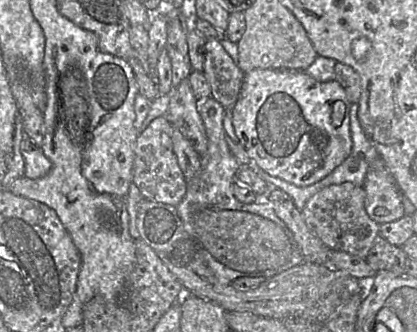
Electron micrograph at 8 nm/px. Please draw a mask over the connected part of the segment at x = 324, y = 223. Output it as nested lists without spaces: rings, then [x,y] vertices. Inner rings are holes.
[[[343,182],[328,185],[314,194],[301,211],[309,229],[331,250],[344,251],[366,259],[379,236],[380,224],[368,216],[364,202],[365,191],[362,186]]]

